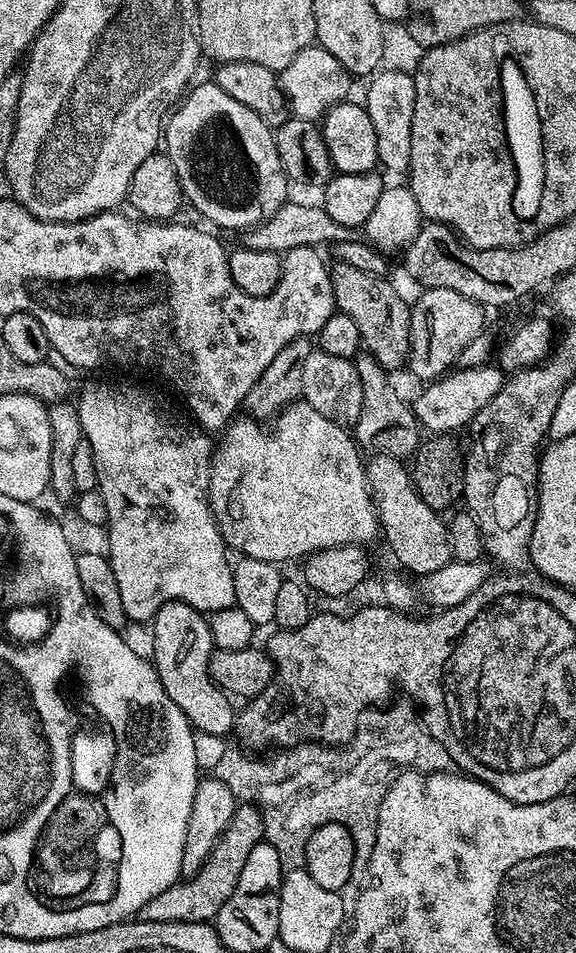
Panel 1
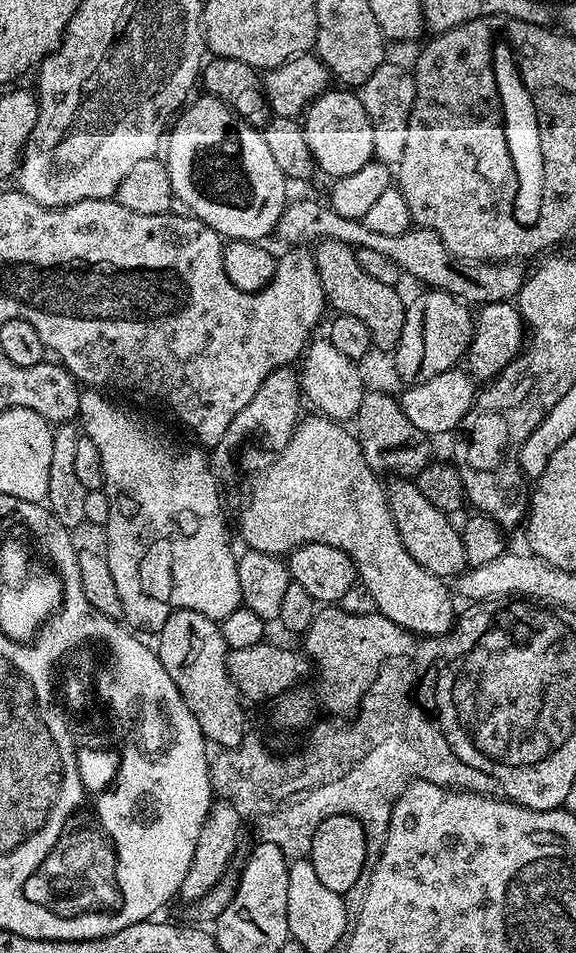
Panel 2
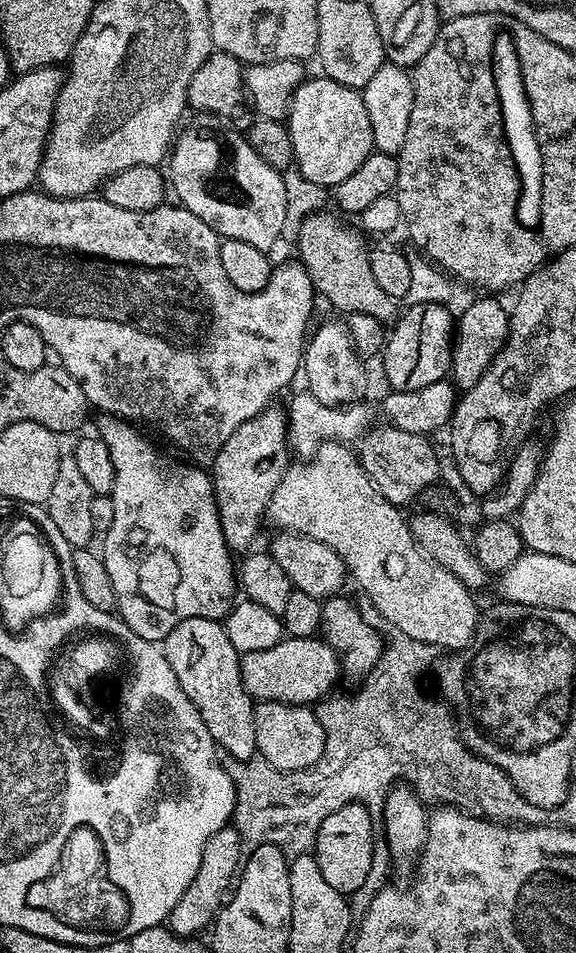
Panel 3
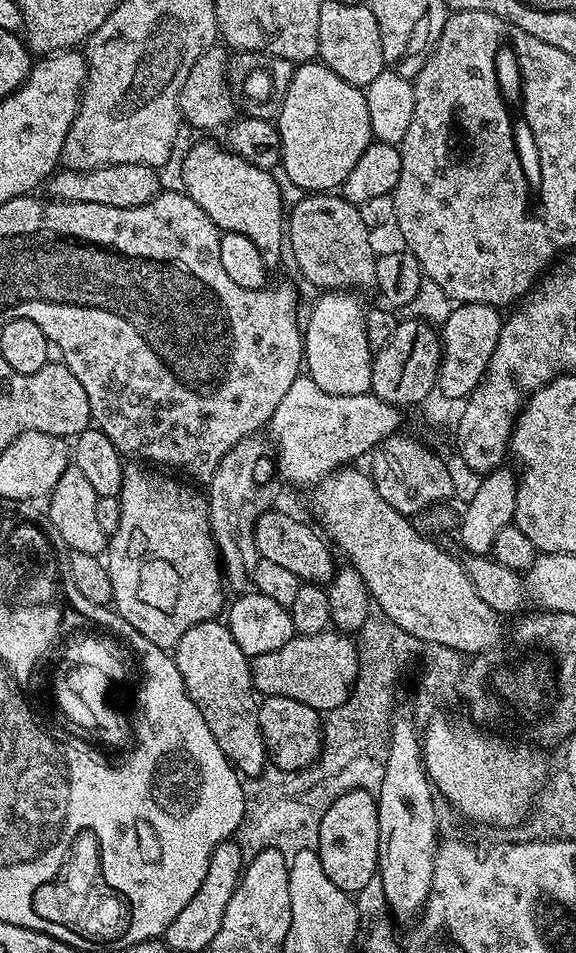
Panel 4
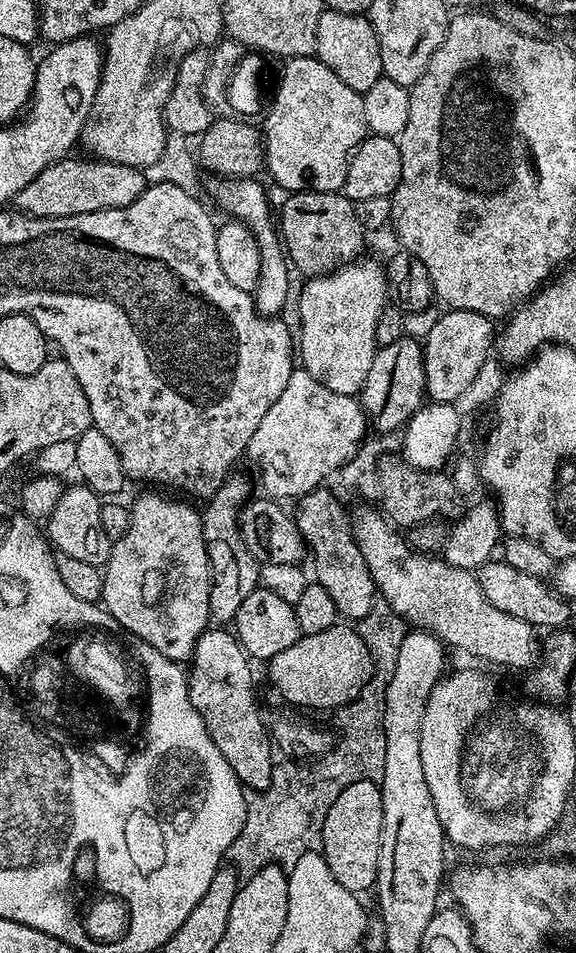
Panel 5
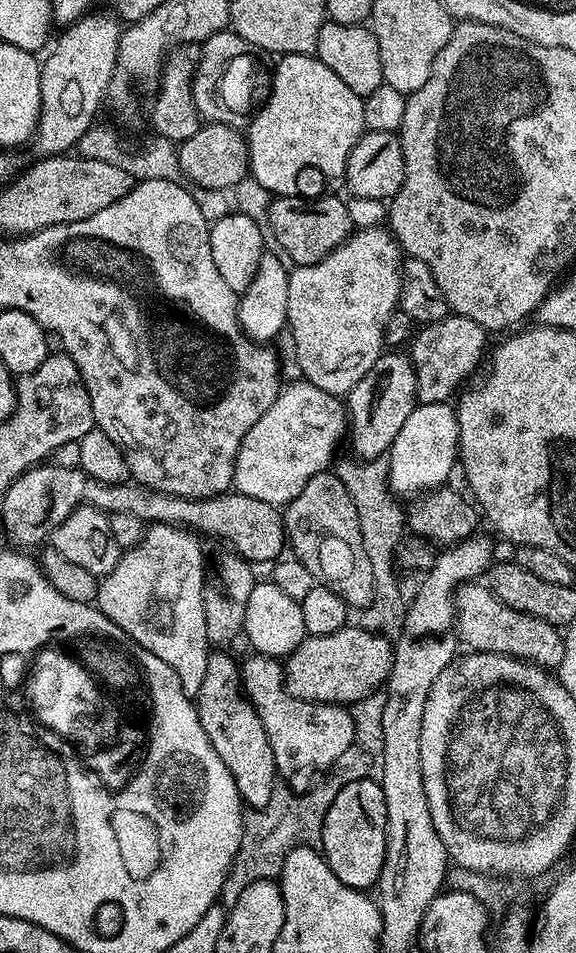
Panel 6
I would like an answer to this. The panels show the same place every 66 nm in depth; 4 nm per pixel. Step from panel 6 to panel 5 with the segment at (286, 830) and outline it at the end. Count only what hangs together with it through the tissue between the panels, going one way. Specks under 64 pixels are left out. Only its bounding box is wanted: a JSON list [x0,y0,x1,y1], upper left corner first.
[228,676,387,879]

